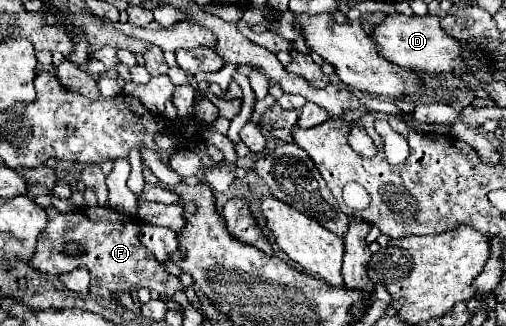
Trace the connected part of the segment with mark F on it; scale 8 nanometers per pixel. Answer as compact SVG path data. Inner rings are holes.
M55 206L47 208L49 222L47 228L39 234L37 250L31 260L39 272L59 276L63 272L71 272L77 266L87 266L91 274L91 294L111 300L117 292L129 292L131 288L149 288L157 290L167 300L183 287L179 278L167 274L155 256L137 240L137 226L133 218L123 212L111 208L81 208L71 214L59 212ZM65 242L79 242L85 248L81 258L71 258L61 254Z

